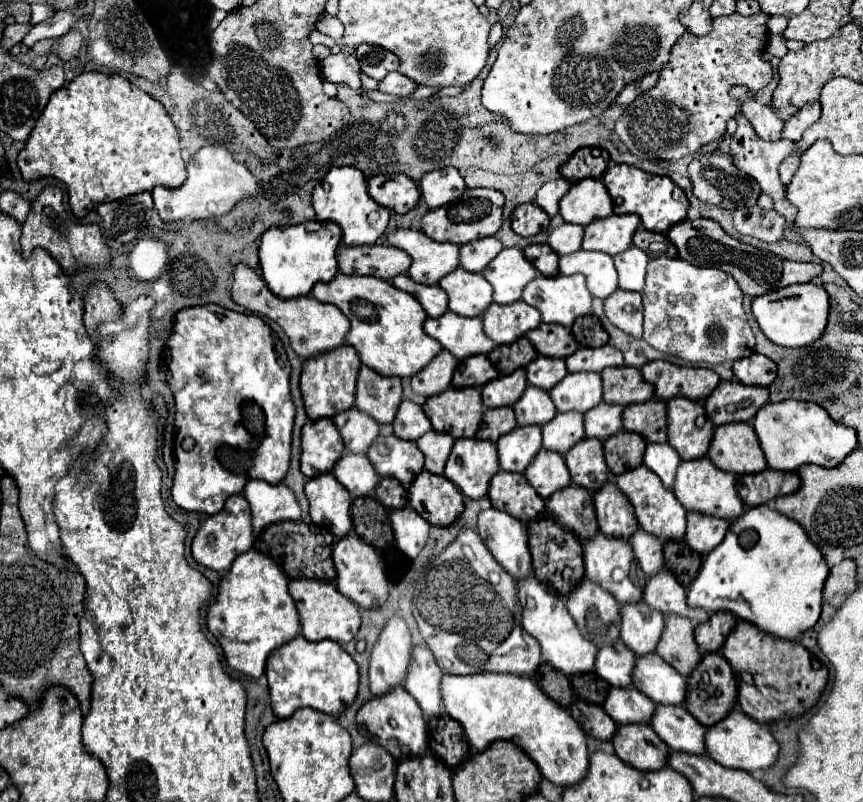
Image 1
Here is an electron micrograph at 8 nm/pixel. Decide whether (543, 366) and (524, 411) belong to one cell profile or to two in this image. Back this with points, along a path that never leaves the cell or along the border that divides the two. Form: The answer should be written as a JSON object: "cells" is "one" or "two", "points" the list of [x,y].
{"cells":"two","points":[[528,384],[532,384],[533,386],[538,386],[539,388],[543,388],[543,390],[549,391]]}

